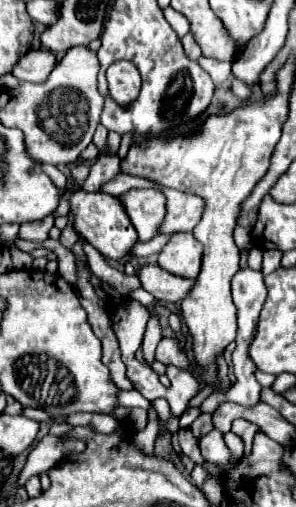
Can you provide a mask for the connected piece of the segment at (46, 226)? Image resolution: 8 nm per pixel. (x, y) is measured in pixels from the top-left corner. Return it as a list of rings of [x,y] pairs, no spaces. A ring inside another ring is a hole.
[[[54,216],[22,224],[18,238],[20,240],[32,240],[32,242],[44,242],[48,238],[48,232],[50,232],[52,226],[54,226]]]

